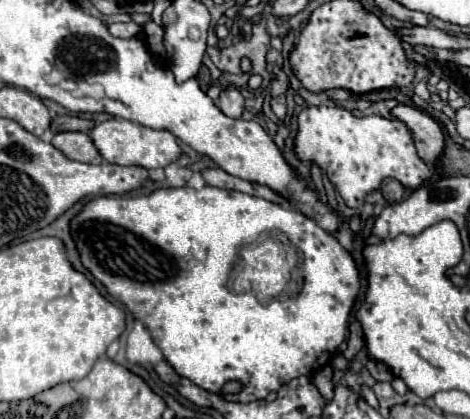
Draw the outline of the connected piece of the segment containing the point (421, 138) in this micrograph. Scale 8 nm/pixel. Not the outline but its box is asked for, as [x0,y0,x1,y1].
[391,104,445,164]

